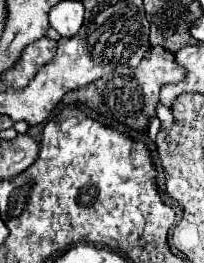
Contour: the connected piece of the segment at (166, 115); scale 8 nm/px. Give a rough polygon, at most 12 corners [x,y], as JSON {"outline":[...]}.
{"outline":[[158,105],[156,115],[162,123],[162,129],[174,125],[174,115],[164,105]]}

